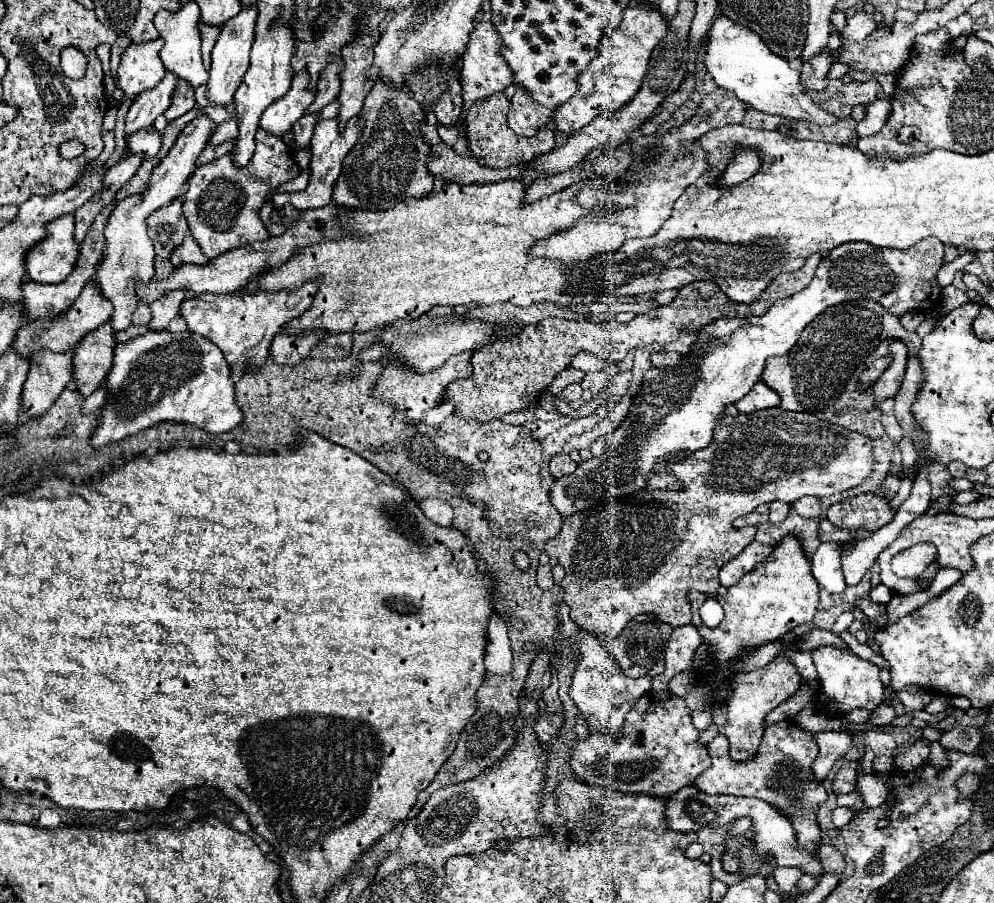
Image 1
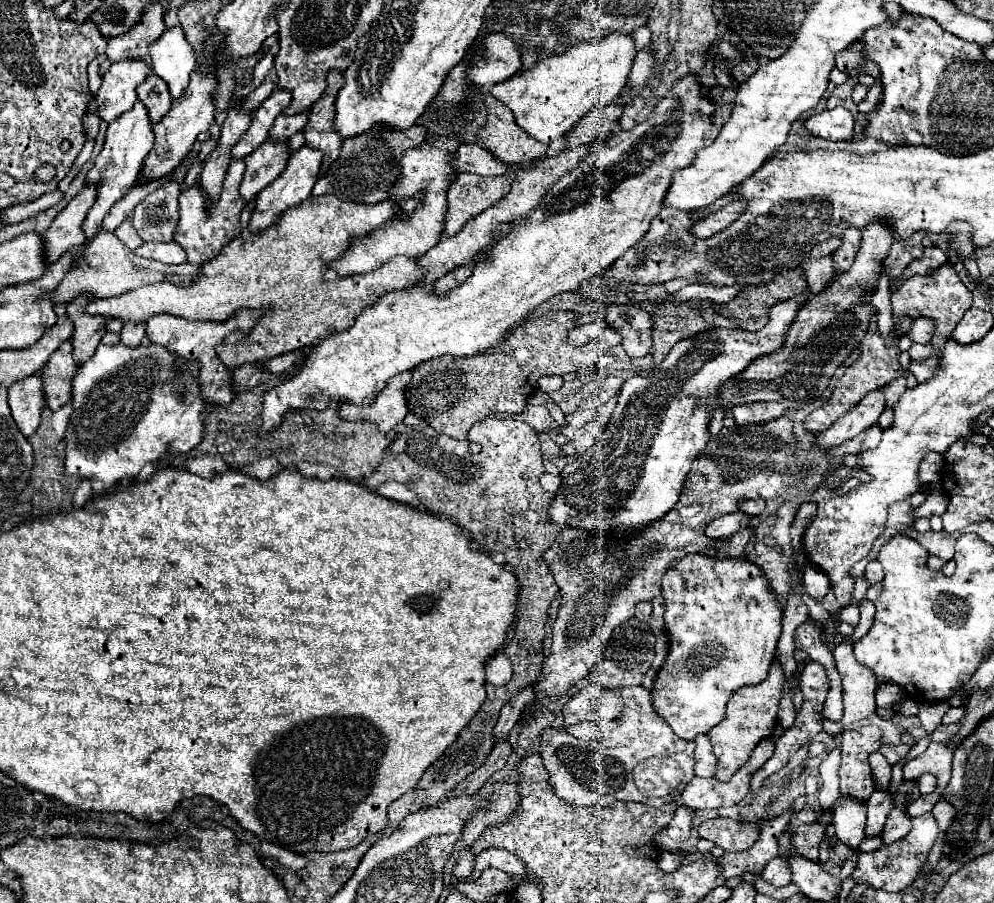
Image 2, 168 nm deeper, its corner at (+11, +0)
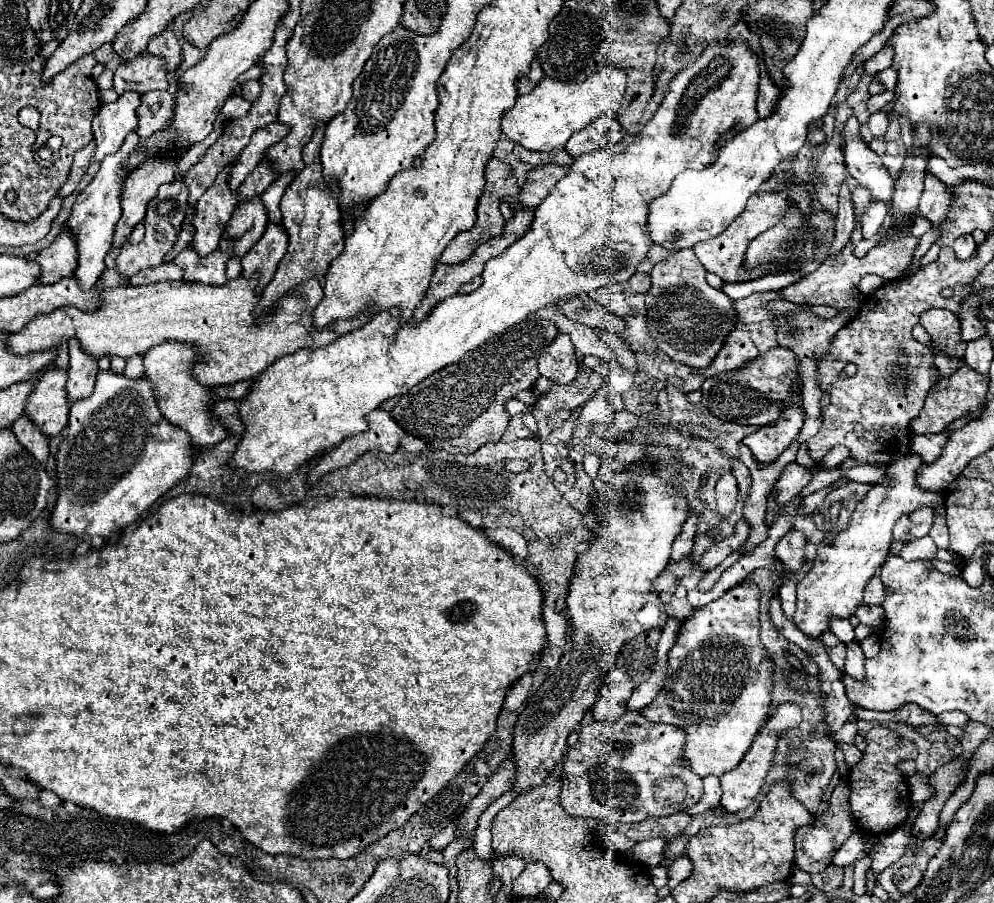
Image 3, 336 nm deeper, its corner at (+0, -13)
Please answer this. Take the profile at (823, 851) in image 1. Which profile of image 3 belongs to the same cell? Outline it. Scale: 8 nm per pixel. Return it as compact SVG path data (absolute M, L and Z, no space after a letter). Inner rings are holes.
M842 780L832 792L828 810L822 816L818 816L816 822L810 828L800 828L796 832L794 842L796 842L796 866L798 868L802 868L802 870L806 870L810 874L824 872L830 866L832 856L836 854L836 850L852 836L856 824L854 824L854 816L850 816L848 796L850 796L850 788L848 788L846 780Z

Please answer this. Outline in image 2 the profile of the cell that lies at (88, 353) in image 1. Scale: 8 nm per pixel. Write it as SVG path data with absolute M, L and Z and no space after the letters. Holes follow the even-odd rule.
M69 341L61 343L41 371L43 397L51 411L57 411L71 401L71 377L77 373L77 363L71 357L71 349L73 347Z

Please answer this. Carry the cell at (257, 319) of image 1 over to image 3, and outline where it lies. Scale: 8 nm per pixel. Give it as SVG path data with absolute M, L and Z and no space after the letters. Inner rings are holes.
M166 340L164 344L158 344L146 352L146 372L144 376L152 380L156 388L156 400L172 424L178 424L180 428L186 428L190 432L194 446L210 446L216 442L222 442L228 436L228 428L222 424L222 420L214 414L214 392L212 388L200 384L196 376L192 374L194 366L200 364L200 352L190 342L178 342L178 340Z

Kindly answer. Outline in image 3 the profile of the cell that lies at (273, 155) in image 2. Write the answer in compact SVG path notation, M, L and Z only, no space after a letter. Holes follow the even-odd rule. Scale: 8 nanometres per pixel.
M254 196L252 200L244 200L242 204L236 206L230 224L226 226L220 248L226 248L226 240L234 236L234 240L238 240L238 250L234 248L234 256L244 256L262 236L266 224L268 224L268 214L260 196Z

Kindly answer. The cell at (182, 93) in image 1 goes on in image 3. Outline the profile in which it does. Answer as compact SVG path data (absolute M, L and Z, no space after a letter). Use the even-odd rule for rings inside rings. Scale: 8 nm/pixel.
M148 92L142 96L142 104L138 106L138 134L148 138L160 130L172 128L174 122L174 106L176 98L172 92Z

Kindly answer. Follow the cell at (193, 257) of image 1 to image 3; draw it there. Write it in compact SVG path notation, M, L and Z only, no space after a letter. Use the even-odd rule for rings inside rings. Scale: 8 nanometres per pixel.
M164 262L156 268L146 268L138 274L134 274L130 278L130 282L134 286L142 286L142 284L152 284L152 282L164 282L164 280L182 280L184 278L184 272L178 264L174 262Z

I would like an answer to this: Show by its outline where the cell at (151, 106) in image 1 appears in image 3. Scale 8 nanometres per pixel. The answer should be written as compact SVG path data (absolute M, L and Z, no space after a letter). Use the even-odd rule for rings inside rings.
M136 130L130 132L130 136L126 136L122 148L116 154L110 154L102 160L100 172L94 176L94 180L88 184L88 188L76 198L74 208L70 218L66 220L66 226L70 230L74 230L76 242L78 242L78 268L76 268L76 276L78 282L82 284L82 288L92 288L96 284L96 280L100 278L100 274L104 272L104 256L108 254L108 250L112 248L112 236L114 236L114 226L118 222L118 218L122 216L122 192L124 192L124 182L130 174L128 168L124 168L128 156L132 152L136 152L140 148L142 138L138 136Z

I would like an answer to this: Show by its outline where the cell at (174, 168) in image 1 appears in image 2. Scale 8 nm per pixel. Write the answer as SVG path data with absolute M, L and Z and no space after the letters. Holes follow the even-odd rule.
M75 299L71 305L67 305L67 317L73 323L73 359L77 365L85 363L97 349L101 337L105 335L105 323L109 321L107 317L101 315L89 315L83 311L91 299Z

